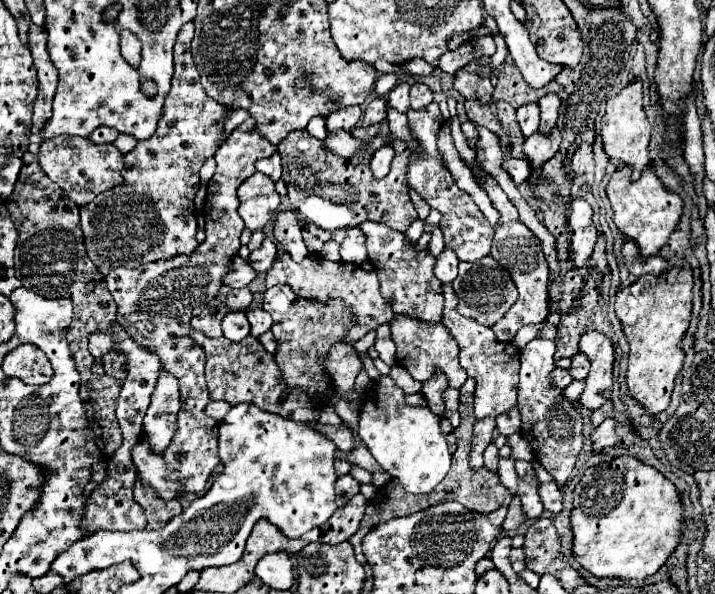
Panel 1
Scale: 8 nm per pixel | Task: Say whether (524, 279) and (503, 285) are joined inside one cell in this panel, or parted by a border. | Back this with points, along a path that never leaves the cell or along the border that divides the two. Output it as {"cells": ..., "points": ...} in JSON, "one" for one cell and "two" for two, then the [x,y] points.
{"cells":"two","points":[[490,255],[509,272],[509,276],[511,276],[519,291],[519,299],[509,308],[508,313],[491,327]]}

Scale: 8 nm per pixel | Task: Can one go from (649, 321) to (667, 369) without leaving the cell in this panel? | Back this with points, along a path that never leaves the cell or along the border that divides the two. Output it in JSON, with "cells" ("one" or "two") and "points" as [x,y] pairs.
{"cells":"one","points":[[653,348]]}

